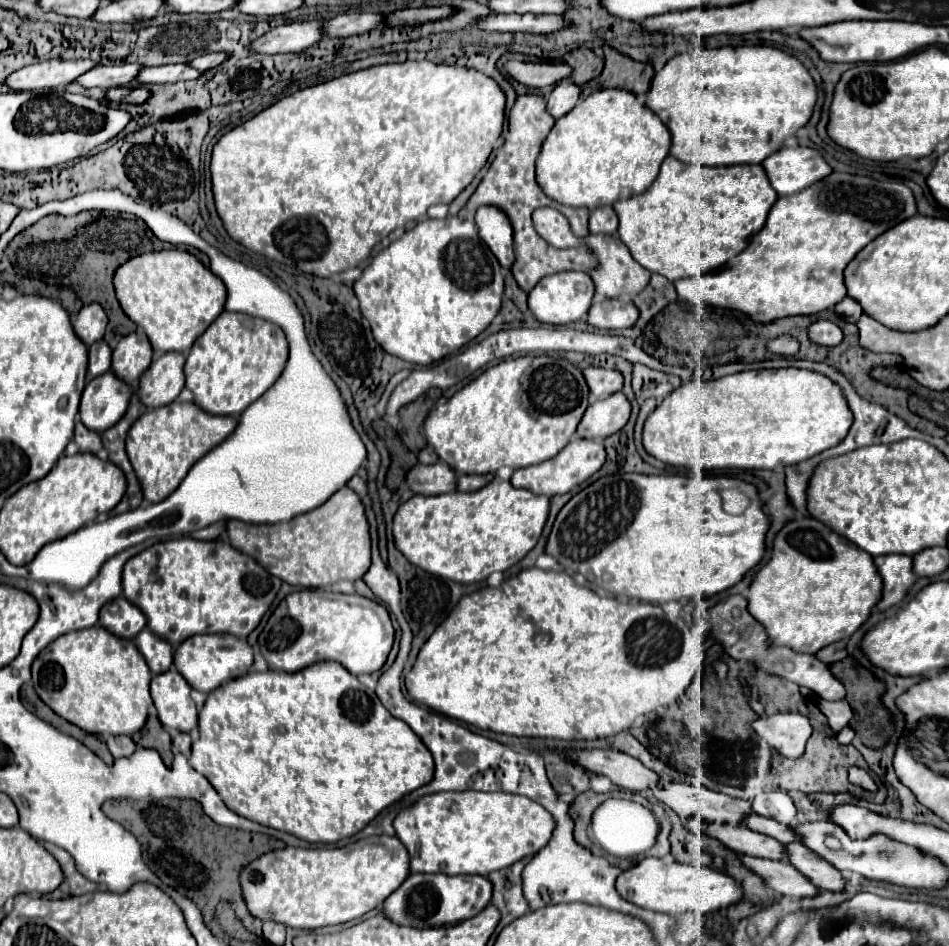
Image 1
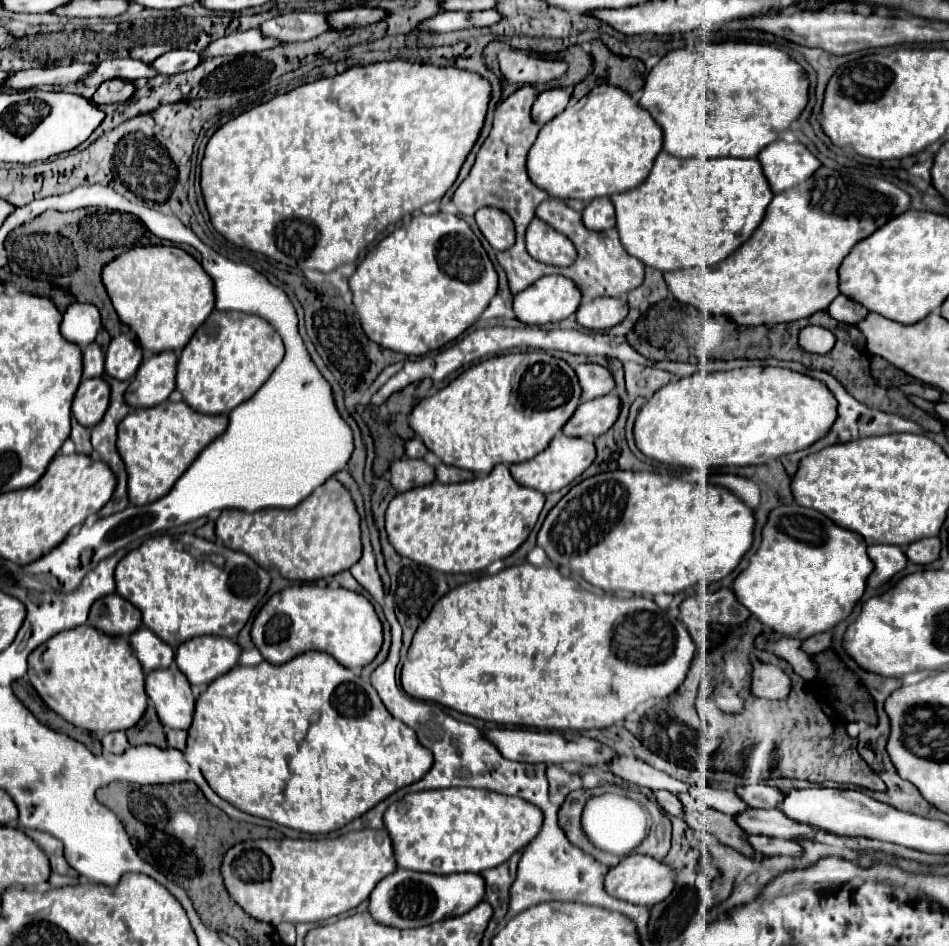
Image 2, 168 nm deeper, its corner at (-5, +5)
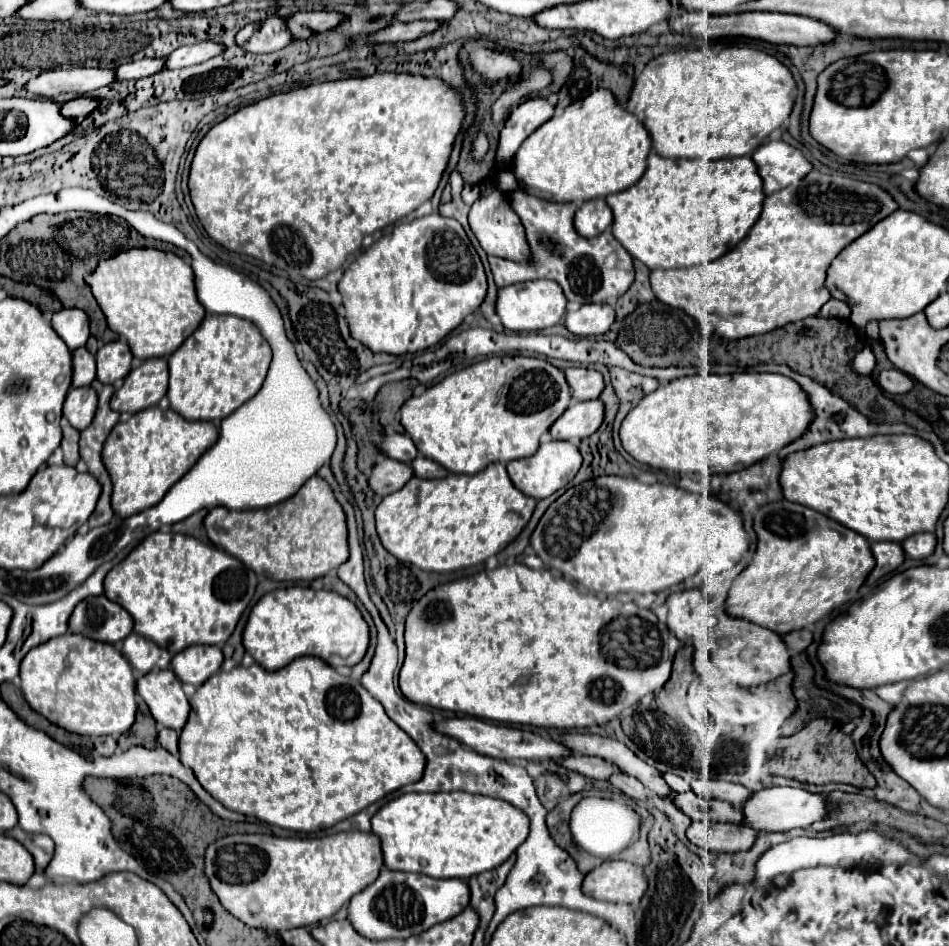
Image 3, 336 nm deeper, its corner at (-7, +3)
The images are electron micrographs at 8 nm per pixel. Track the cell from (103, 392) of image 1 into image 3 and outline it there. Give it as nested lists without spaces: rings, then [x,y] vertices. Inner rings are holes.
[[[91,385],[71,389],[65,399],[63,415],[69,419],[69,423],[75,429],[83,431],[91,425],[91,419],[95,417],[95,411],[97,411],[97,403],[99,403],[99,397]]]

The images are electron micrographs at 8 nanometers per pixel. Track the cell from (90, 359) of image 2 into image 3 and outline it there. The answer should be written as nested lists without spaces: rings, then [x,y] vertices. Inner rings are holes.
[[[85,347],[73,351],[73,387],[91,385],[97,373],[95,355],[89,353]]]

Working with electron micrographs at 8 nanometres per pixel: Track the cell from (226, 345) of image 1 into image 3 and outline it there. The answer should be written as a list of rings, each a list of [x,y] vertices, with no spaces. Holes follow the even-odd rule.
[[[205,315],[197,331],[169,357],[171,409],[189,421],[221,421],[263,385],[273,351],[261,331],[235,315]]]

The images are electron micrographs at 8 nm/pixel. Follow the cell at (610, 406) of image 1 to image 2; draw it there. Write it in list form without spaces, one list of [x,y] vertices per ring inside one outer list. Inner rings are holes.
[[[613,387],[611,393],[581,403],[561,431],[573,437],[599,437],[617,421],[617,417],[619,397]]]

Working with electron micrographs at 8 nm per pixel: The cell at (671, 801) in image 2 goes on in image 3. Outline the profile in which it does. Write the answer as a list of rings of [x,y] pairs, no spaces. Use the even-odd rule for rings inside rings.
[[[619,773],[615,777],[609,779],[613,787],[621,789],[625,795],[633,797],[633,799],[641,799],[641,801],[647,801],[649,799],[649,793],[647,793],[647,787],[643,787],[643,783],[631,775],[625,775],[625,773]]]

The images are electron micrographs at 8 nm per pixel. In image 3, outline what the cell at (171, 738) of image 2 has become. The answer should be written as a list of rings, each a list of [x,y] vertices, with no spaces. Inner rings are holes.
[[[159,729],[159,745],[165,747],[167,751],[171,751],[171,755],[179,757],[179,733],[173,729]]]

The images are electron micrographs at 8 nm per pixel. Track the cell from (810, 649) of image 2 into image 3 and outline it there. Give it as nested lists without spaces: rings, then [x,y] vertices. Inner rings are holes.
[[[813,629],[795,631],[795,633],[791,633],[791,635],[783,637],[783,639],[785,639],[787,649],[793,651],[793,655],[795,655],[795,653],[803,653],[803,651],[813,643]]]

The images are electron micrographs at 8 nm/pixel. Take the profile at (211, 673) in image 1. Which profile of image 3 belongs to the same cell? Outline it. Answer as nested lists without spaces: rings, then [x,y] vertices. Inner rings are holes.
[[[191,645],[179,651],[171,661],[171,669],[181,679],[181,683],[191,683],[195,687],[205,683],[213,673],[217,673],[221,665],[223,651],[215,645]]]

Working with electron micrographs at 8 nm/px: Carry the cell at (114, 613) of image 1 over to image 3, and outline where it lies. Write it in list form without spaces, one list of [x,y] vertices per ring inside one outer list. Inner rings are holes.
[[[99,595],[75,607],[69,631],[115,645],[133,631],[133,617],[119,603],[113,603],[105,595]]]

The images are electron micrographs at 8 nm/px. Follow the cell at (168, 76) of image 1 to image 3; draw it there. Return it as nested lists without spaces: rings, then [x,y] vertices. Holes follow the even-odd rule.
[[[99,67],[53,69],[53,71],[45,71],[39,77],[31,79],[27,83],[27,91],[31,91],[33,95],[45,97],[45,99],[55,99],[61,93],[87,95],[115,81],[117,81],[115,69],[99,69]]]

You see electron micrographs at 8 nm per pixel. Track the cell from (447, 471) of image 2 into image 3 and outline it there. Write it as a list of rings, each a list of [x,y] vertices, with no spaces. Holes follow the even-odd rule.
[[[417,455],[417,459],[413,461],[413,471],[415,471],[415,477],[421,477],[421,479],[437,479],[437,477],[447,477],[449,471],[445,467],[441,467],[437,461],[431,461],[423,455]]]

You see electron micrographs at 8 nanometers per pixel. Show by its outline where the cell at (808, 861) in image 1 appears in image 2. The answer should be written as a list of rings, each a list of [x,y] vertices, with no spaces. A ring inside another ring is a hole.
[[[745,835],[749,845],[757,849],[763,855],[789,855],[789,857],[799,857],[803,851],[797,843],[777,839],[777,837],[761,837],[761,835]]]

